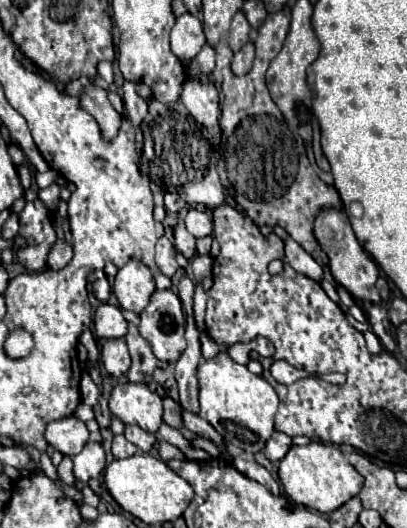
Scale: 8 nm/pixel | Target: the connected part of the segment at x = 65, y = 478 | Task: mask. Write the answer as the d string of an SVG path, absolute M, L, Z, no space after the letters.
M68 457L62 459L62 463L56 467L56 471L58 471L58 477L60 477L62 483L66 483L66 485L74 485L76 483L76 477L72 475L72 461Z

